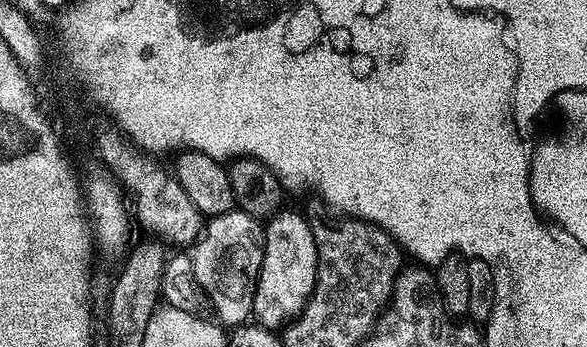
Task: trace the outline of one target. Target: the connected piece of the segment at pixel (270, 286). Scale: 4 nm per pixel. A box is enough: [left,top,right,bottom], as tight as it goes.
[253,209,318,328]

